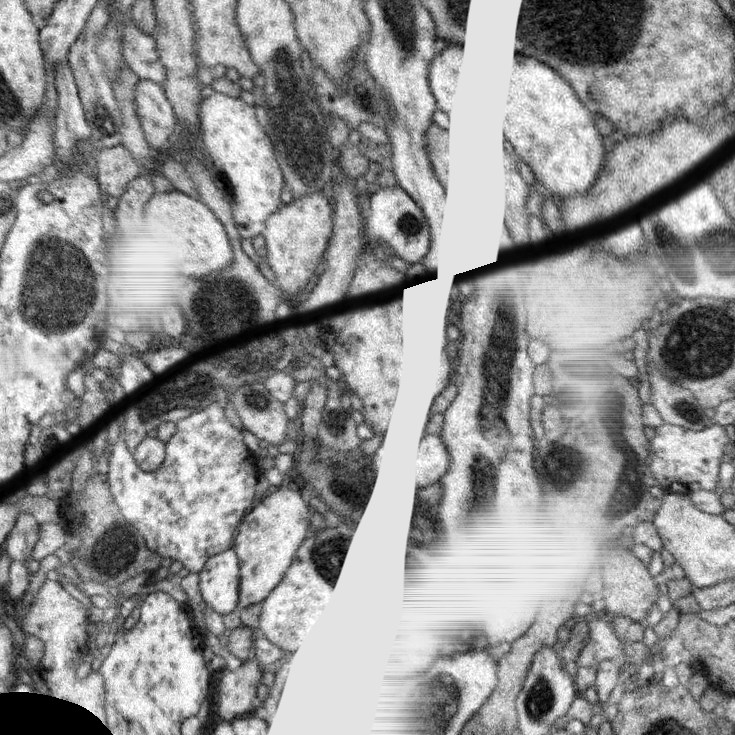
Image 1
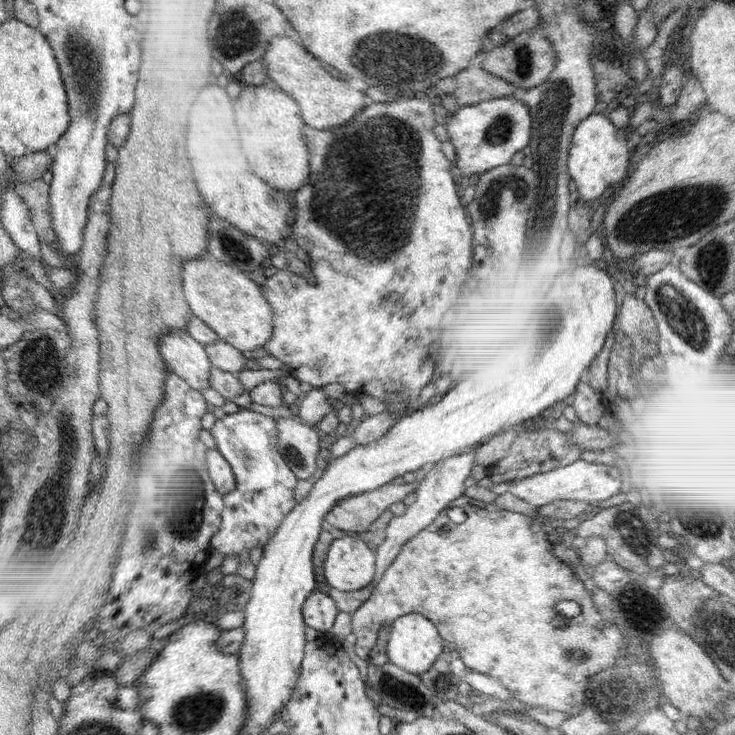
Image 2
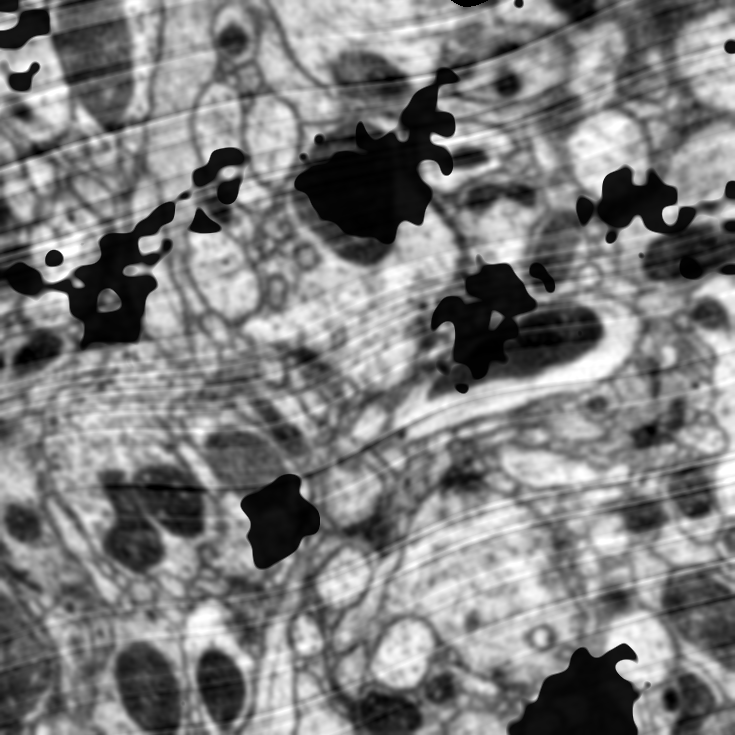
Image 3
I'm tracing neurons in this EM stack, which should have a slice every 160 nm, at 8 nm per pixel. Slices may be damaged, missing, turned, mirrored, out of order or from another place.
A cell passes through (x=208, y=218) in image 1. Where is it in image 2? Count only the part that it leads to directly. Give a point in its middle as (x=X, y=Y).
(x=228, y=303)

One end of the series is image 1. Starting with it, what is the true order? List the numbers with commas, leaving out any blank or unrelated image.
1, 3, 2

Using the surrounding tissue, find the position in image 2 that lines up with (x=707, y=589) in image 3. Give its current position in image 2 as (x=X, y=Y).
(x=727, y=596)

